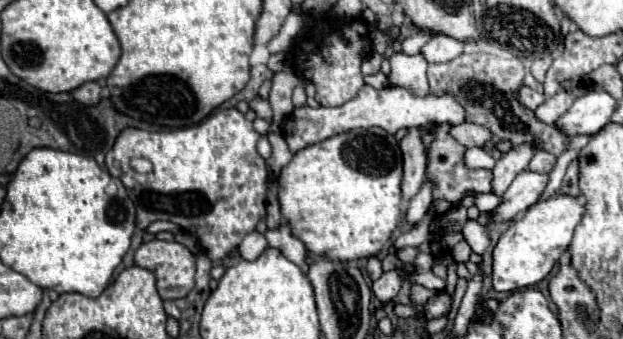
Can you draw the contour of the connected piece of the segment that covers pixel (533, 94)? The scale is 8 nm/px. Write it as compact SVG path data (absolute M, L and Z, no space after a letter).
M522 86L520 90L518 90L518 100L526 106L526 108L530 108L530 110L536 110L542 102L544 102L544 96L540 94L540 92L536 92L536 90L532 90L532 88L526 88L526 86Z

